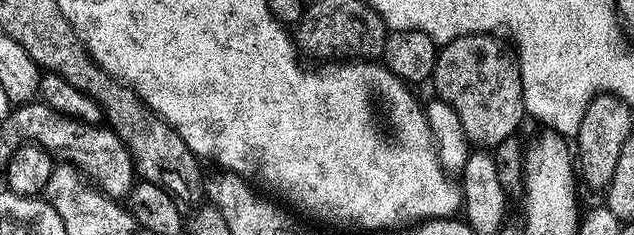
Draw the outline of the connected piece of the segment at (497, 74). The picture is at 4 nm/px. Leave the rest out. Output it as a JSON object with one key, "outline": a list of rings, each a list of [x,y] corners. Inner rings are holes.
{"outline":[[[494,33],[460,35],[451,43],[441,44],[432,76],[433,94],[456,111],[456,117],[460,117],[460,125],[464,125],[466,139],[478,149],[492,149],[500,145],[500,141],[504,141],[509,135],[519,130],[517,127],[521,125],[522,119],[524,120],[522,78],[518,57],[508,46],[507,40],[497,39],[498,37]]]}

